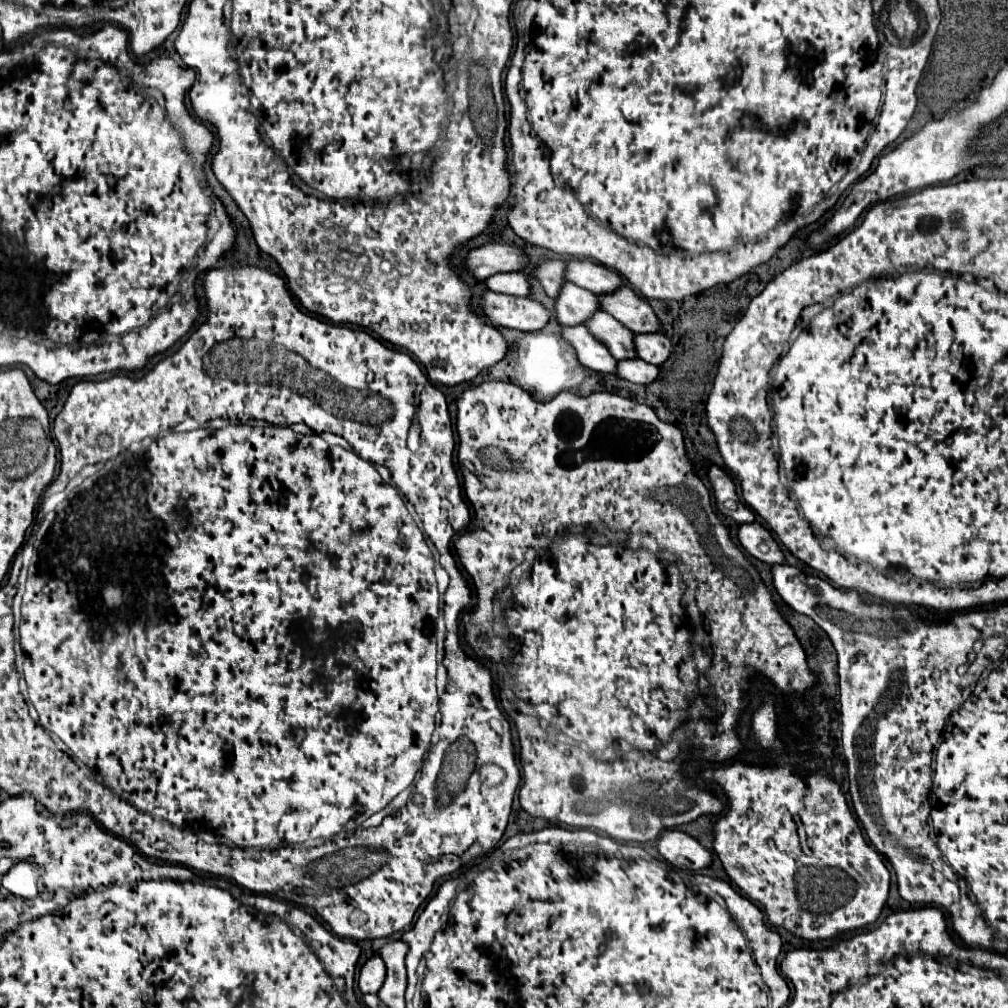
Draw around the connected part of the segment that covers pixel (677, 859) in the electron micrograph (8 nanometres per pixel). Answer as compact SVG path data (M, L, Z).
M663 830L657 838L657 852L681 870L701 870L711 864L709 850L679 830Z

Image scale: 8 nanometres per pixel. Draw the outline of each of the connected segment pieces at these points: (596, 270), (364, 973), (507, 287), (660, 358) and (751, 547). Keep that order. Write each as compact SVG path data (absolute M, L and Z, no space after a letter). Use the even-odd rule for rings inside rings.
M567 260L565 278L593 294L605 294L617 290L623 284L621 276L605 266L587 266L587 260Z
M381 956L369 958L359 972L359 990L363 994L369 994L369 992L375 994L375 992L379 992L383 980L385 980L385 964L383 964Z
M497 272L485 278L485 284L493 292L511 294L511 296L529 296L529 288L531 288L523 272Z
M651 332L651 334L633 334L633 344L635 344L635 352L641 360L649 362L649 364L663 364L669 354L671 354L671 342L667 336L663 336L661 332Z
M751 522L751 524L741 524L737 530L737 538L741 542L741 546L755 556L757 560L765 562L765 564L777 564L783 562L783 554L777 546L777 542L773 540L773 536L759 524L759 522Z

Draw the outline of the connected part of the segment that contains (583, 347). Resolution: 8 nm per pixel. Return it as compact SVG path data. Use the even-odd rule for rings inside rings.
M561 326L561 336L575 348L583 366L595 372L615 372L617 360L609 354L609 350L605 350L605 346L599 346L601 342L597 342L589 330L585 330L585 326Z

